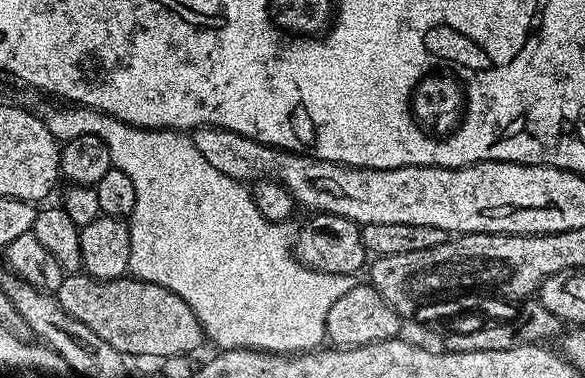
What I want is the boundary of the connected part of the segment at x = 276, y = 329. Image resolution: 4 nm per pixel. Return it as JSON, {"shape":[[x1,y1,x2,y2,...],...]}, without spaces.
{"shape":[[51,105,36,106,35,109,37,116,47,127,47,131,51,131,54,139,58,143,64,143,76,137,98,137,111,155,112,168,123,171,123,175,127,175,127,179,131,179,131,183,135,186,135,211,127,219,129,234,131,235,129,273,132,276,151,283,159,283,163,287,175,291,175,295,179,295,187,303,187,307,191,307,191,311,195,311,206,338,210,342,214,341,218,350,262,349,268,353,308,353,316,350,326,340,325,324,327,323,327,315,331,311,332,305,342,295,347,295,347,291,351,291,351,287,355,284,352,276,324,273,318,269,307,267,302,261,298,261,295,252,295,237,291,229,290,233,288,229,290,226,280,221,263,219,263,215,259,215,259,207,255,207,252,192,242,182,231,179,227,175,223,175,223,171,211,167,211,163,207,163,207,159,203,159,203,155,199,155,199,150,196,149,192,136,176,129,140,129,134,125,123,123,98,109,88,109,86,105,61,108,65,109,55,109]]}

